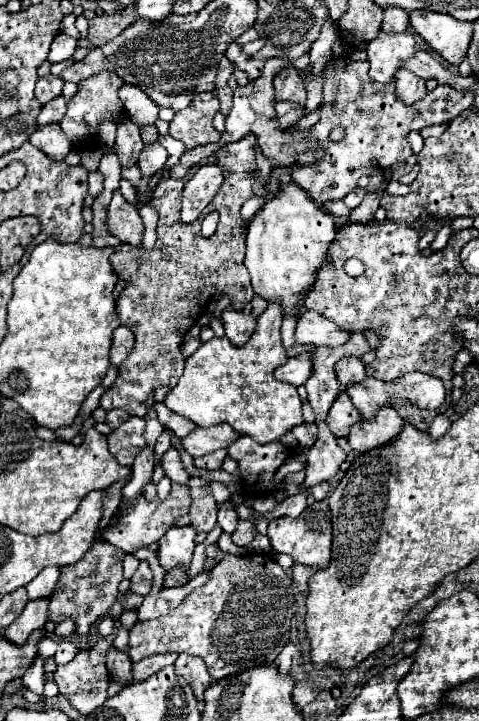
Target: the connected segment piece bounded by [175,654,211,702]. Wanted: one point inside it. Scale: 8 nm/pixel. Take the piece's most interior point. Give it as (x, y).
(191, 668)

